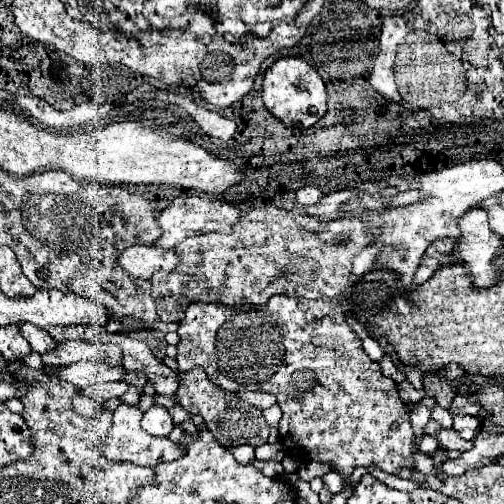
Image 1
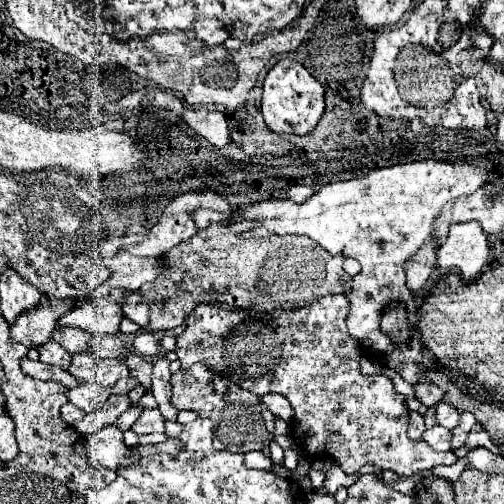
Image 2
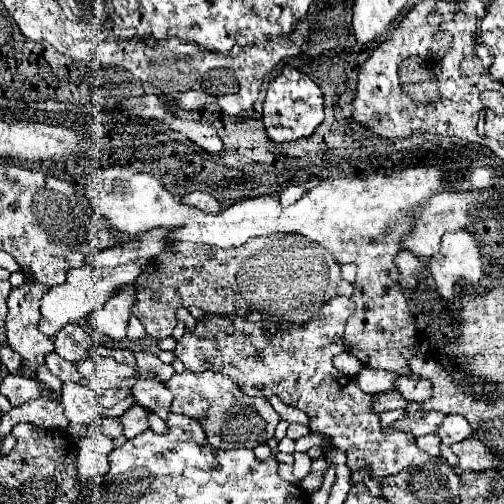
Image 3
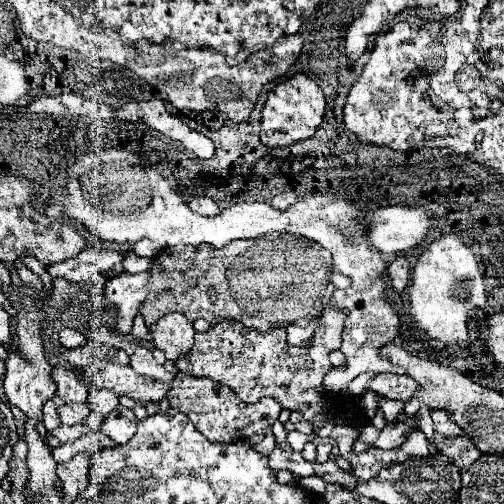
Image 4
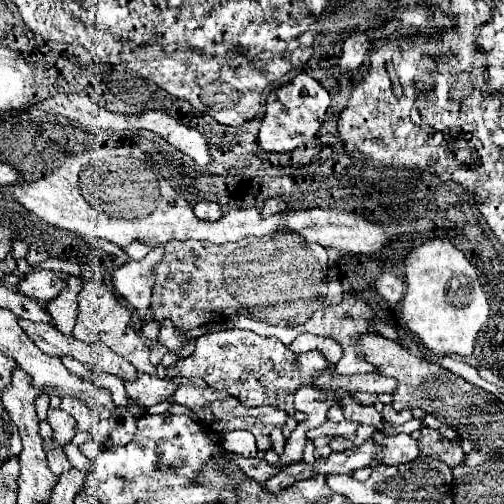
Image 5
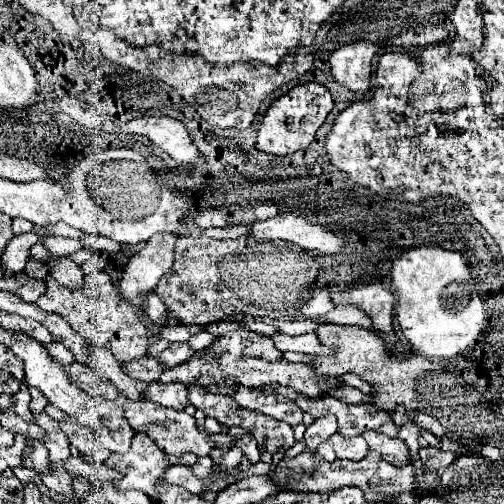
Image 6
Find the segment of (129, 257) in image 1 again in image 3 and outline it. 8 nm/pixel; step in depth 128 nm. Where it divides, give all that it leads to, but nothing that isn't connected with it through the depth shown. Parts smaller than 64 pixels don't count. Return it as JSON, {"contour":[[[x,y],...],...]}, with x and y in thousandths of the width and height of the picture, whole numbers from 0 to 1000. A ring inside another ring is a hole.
{"contour":[[[266,520],[246,524],[246,528],[230,528],[230,532],[163,528],[155,536],[139,536],[131,544],[131,560],[119,563],[119,591],[111,591],[111,567],[107,567],[107,571],[99,571],[99,579],[79,599],[79,635],[75,635],[79,659],[87,659],[87,667],[95,667],[95,671],[107,671],[107,663],[127,643],[163,635],[183,615],[202,611],[210,603],[210,595],[218,595],[246,563],[266,563],[270,552],[278,548],[278,540],[282,540],[282,528],[274,528]]]}

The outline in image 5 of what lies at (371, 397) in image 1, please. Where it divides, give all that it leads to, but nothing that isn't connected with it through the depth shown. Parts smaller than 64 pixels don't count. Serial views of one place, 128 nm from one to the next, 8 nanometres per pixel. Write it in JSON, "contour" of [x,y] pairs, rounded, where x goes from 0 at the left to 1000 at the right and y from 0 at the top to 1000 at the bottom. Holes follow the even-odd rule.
{"contour":[[[444,651],[437,659],[417,659],[385,679],[385,698],[365,714],[329,730],[333,746],[401,750],[417,770],[444,774],[468,786],[484,806],[552,806],[591,837],[607,833],[603,817],[583,810],[583,782],[595,766],[619,762],[619,750],[651,730],[651,714],[639,698],[611,698],[607,706],[583,702],[548,667],[512,667],[496,655]],[[524,722],[540,722],[536,734],[520,738]]]}

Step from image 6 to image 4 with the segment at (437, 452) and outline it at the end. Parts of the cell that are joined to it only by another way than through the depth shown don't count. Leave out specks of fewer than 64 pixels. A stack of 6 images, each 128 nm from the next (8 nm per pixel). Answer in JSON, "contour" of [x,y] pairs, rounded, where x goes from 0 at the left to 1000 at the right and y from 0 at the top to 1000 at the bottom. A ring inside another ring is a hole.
{"contour":[[[865,861],[865,885],[909,929],[933,929],[956,905],[956,897],[937,881],[929,861],[917,861],[917,865],[905,865],[905,869],[897,869],[897,865],[885,869],[885,865]]]}

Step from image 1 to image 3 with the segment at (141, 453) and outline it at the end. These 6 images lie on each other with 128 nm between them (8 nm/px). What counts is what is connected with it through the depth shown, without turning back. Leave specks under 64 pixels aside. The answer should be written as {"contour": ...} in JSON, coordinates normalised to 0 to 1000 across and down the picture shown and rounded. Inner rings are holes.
{"contour":[[[183,861],[171,869],[159,869],[151,877],[155,889],[155,952],[167,956],[187,944],[202,944],[214,937],[214,905],[230,889],[226,873],[206,861]]]}

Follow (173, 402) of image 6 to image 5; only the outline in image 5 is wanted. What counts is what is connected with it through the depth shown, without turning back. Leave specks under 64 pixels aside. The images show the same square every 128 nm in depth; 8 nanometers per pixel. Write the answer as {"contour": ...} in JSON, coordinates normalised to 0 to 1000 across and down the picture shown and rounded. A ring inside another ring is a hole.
{"contour":[[[278,742],[270,754],[246,754],[246,762],[254,786],[290,810],[341,794],[345,774],[353,770],[353,754],[325,754],[294,742]]]}

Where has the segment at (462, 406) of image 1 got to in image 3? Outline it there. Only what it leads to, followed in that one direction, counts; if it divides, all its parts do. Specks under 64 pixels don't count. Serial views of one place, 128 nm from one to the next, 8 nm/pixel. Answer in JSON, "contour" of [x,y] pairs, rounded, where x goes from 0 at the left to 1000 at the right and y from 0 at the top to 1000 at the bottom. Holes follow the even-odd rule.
{"contour":[[[833,813],[833,817],[821,817],[821,821],[810,821],[802,833],[786,837],[786,845],[774,845],[766,853],[798,853],[798,857],[813,857],[817,865],[837,865],[837,861],[853,861],[853,857],[865,857],[877,841],[877,833],[885,829],[885,821],[877,817],[845,817],[845,813]]]}

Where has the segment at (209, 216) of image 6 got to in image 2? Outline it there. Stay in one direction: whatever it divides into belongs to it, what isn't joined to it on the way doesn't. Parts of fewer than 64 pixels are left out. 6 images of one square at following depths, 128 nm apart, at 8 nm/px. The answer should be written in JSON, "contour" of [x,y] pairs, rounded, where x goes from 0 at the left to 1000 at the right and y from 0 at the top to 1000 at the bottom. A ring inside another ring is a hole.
{"contour":[[[369,381],[369,385],[349,389],[349,393],[325,413],[321,429],[317,429],[313,440],[298,452],[298,464],[294,464],[294,472],[290,472],[286,480],[266,484],[266,488],[254,488],[254,492],[246,492],[246,496],[254,496],[254,500],[266,504],[266,508],[321,508],[321,504],[333,500],[337,492],[345,492],[349,484],[357,484],[357,480],[381,472],[381,468],[393,460],[393,452],[389,452],[389,444],[385,444],[385,437],[381,437],[381,421],[385,421],[389,413],[417,413],[417,417],[425,417],[425,421],[437,421],[448,437],[460,433],[460,413],[456,413],[456,405],[452,405],[437,385],[429,385],[429,381]]]}

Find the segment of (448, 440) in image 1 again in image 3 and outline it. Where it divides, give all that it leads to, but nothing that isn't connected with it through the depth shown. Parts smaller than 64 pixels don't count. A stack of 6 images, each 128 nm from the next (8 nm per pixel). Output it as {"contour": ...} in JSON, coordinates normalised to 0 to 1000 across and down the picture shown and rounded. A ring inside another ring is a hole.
{"contour":[[[869,861],[833,865],[833,869],[825,869],[825,881],[829,881],[829,889],[837,889],[841,897],[849,897],[857,905],[873,901],[873,865]]]}

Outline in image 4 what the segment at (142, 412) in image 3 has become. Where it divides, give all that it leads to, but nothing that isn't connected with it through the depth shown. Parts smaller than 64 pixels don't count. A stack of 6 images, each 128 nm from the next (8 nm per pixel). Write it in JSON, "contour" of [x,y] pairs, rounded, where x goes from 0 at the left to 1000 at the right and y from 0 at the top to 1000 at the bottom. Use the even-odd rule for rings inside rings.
{"contour":[[[234,806],[210,825],[210,833],[202,841],[202,857],[210,865],[218,865],[230,881],[250,881],[270,857],[270,837],[274,833],[262,813]]]}

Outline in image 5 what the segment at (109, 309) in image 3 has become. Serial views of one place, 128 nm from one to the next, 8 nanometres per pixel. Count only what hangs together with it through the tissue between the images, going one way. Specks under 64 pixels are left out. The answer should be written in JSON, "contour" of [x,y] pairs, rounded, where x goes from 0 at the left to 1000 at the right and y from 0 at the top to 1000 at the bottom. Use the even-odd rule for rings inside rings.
{"contour":[[[306,492],[298,496],[278,520],[254,520],[242,524],[226,548],[222,563],[230,579],[270,611],[270,623],[282,635],[298,631],[298,591],[302,591],[302,571],[306,571],[306,532],[321,516],[325,492]]]}

